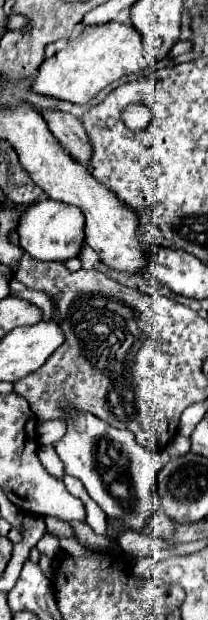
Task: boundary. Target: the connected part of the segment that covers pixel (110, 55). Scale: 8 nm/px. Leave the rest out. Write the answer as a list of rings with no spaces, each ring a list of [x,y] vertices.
[[[110,22],[94,28],[84,28],[78,36],[68,40],[66,48],[44,60],[34,82],[30,84],[30,90],[42,96],[68,100],[72,104],[86,104],[96,98],[98,92],[104,90],[108,84],[120,80],[122,76],[138,74],[146,68],[148,60],[140,34],[132,26]]]

